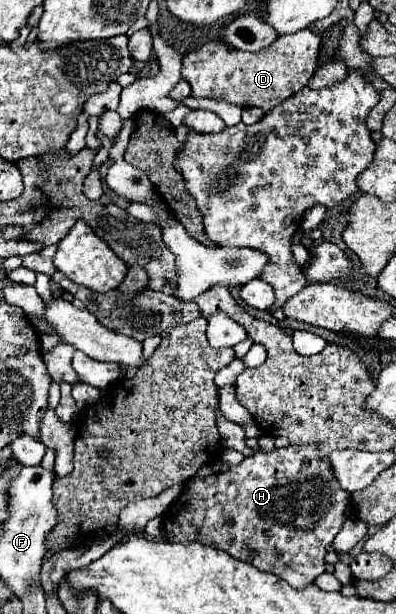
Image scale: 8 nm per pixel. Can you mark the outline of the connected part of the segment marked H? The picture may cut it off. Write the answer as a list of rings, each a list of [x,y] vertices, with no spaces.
[[[288,446],[272,452],[256,452],[228,472],[188,480],[182,494],[162,514],[162,534],[168,542],[200,542],[204,546],[220,548],[262,572],[282,576],[294,588],[302,588],[312,584],[326,570],[326,548],[332,544],[350,514],[350,494],[338,488],[338,480],[330,474],[328,458],[320,460],[318,456],[318,446]]]

